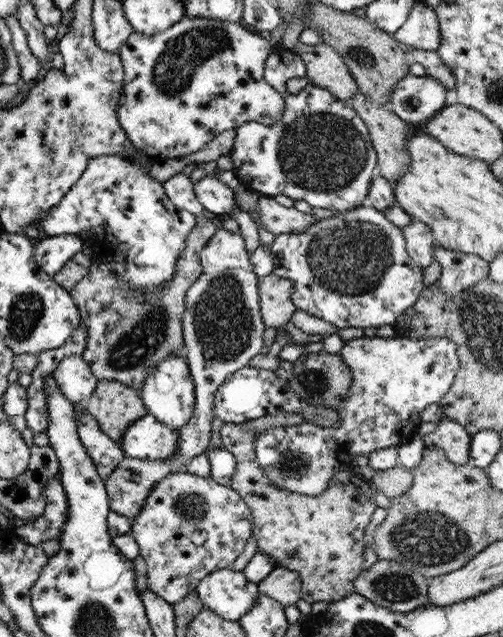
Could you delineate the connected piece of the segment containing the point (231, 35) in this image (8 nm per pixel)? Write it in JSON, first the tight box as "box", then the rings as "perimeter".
{"box":[117,17,285,160],"perimeter":[[[184,17],[176,25],[153,36],[147,36],[143,33],[133,31],[129,35],[129,38],[123,42],[123,46],[119,48],[118,53],[124,69],[124,86],[118,103],[117,120],[119,120],[119,124],[125,130],[127,138],[133,142],[133,145],[139,151],[150,157],[158,155],[161,159],[178,160],[196,158],[199,151],[214,137],[217,137],[223,131],[227,131],[227,129],[236,129],[247,121],[257,121],[265,125],[279,122],[281,120],[281,114],[283,114],[283,108],[285,108],[285,101],[277,93],[277,90],[273,89],[264,78],[265,61],[274,50],[275,46],[267,39],[261,37],[254,30],[243,27],[241,22],[230,22],[206,17]]]}

